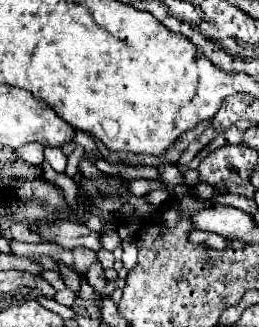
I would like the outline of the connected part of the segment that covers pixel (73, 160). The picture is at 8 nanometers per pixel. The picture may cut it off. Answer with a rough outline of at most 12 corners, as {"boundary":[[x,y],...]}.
{"boundary":[[77,145],[68,156],[65,173],[73,177],[79,167],[84,149]]}

